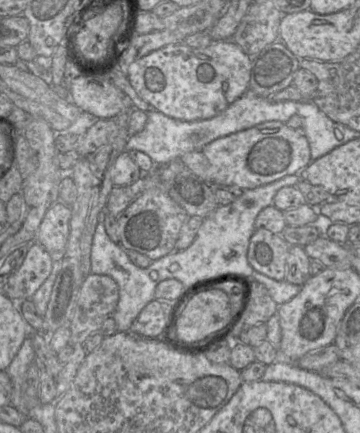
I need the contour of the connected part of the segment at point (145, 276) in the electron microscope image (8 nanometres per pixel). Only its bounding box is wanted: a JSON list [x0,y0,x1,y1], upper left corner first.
[90,174,301,332]

